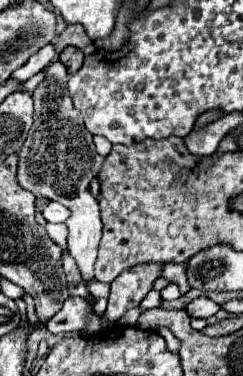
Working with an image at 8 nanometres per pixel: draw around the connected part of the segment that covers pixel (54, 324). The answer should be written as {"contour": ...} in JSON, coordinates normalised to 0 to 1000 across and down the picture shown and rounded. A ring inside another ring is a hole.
{"contour":[[[284,790],[259,816],[185,859],[202,886],[317,886],[350,870],[350,795]]]}

